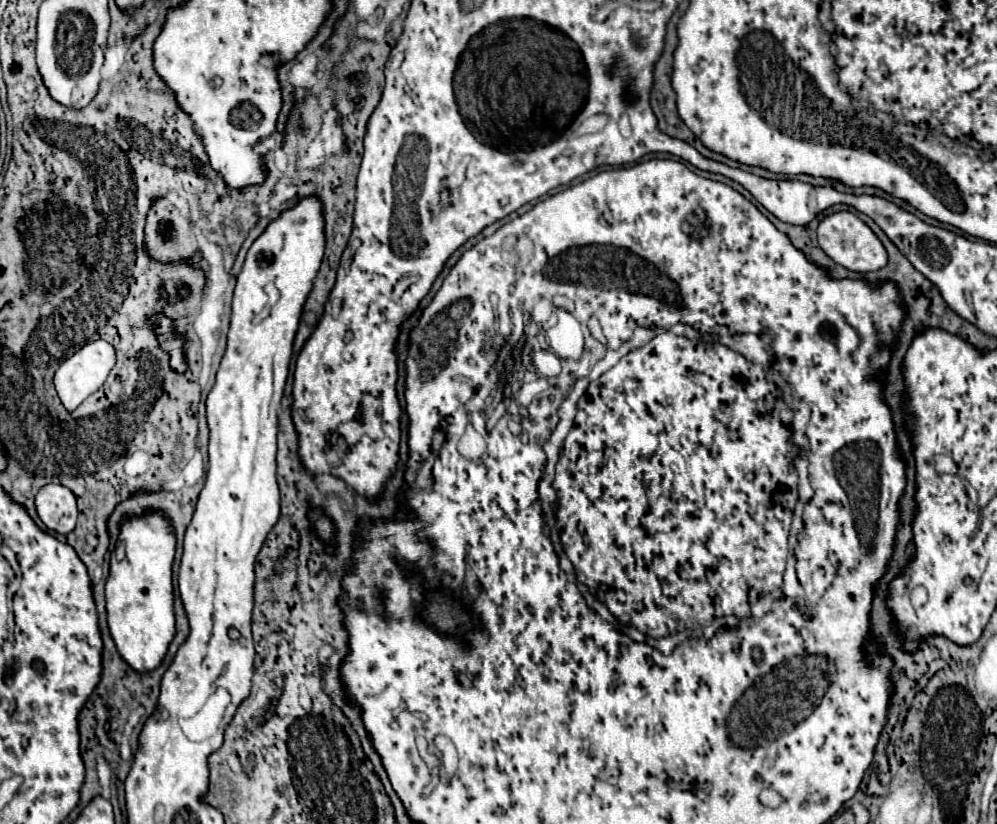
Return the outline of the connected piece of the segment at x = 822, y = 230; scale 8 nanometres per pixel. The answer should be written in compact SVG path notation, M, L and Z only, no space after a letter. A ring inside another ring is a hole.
M837 212L823 218L823 222L817 228L817 238L819 238L819 246L827 252L827 256L831 256L837 264L845 266L847 270L873 272L887 264L887 250L883 248L879 238L863 220L859 220L851 212Z

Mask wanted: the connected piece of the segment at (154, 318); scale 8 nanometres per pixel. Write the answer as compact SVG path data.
M153 312L147 318L147 324L149 324L149 330L155 334L155 338L159 342L159 348L165 354L169 354L171 370L177 372L177 374L187 372L187 368L189 368L187 352L185 352L187 338L185 338L183 332L177 330L175 320L171 316L167 316L165 312Z

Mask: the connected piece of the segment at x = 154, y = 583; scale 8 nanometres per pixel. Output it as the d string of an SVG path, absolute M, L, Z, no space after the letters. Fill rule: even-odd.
M151 512L123 522L119 540L125 546L125 554L121 560L115 554L111 558L111 574L105 584L107 622L123 660L135 672L151 672L159 668L175 636L171 582L175 536L171 522L163 514Z

